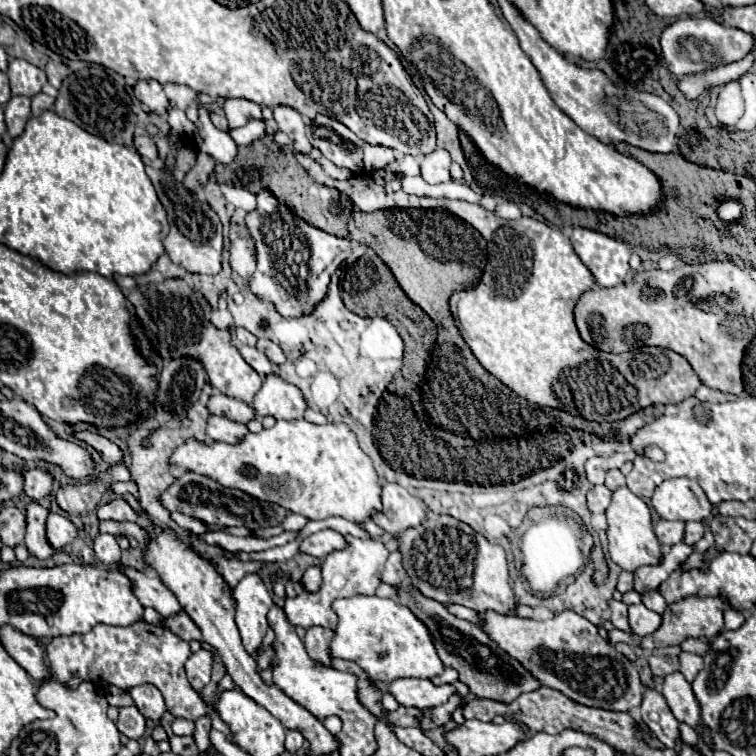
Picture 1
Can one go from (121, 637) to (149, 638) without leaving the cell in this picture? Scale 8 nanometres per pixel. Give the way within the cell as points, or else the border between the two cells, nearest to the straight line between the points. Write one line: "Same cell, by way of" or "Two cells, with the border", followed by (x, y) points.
Same cell, by way of (128, 635)

